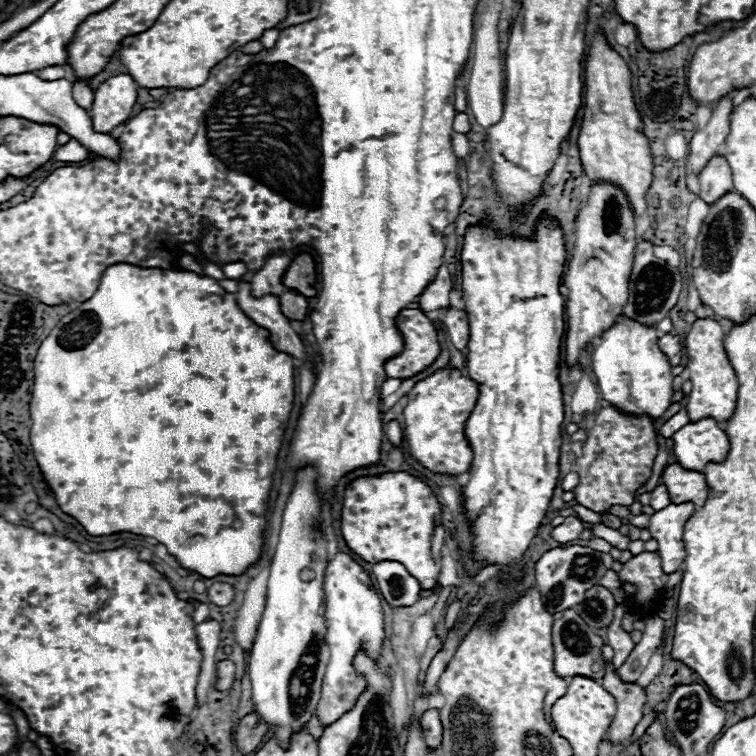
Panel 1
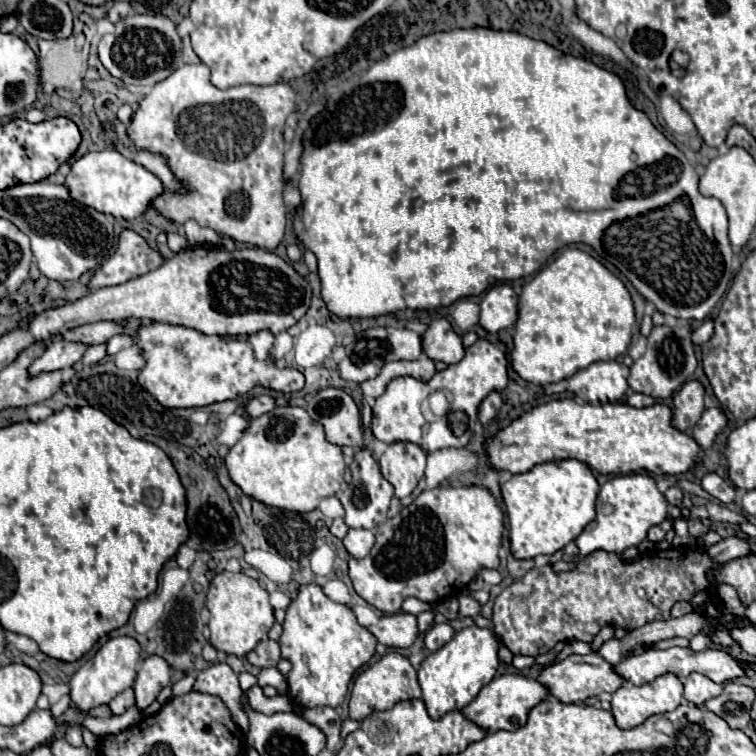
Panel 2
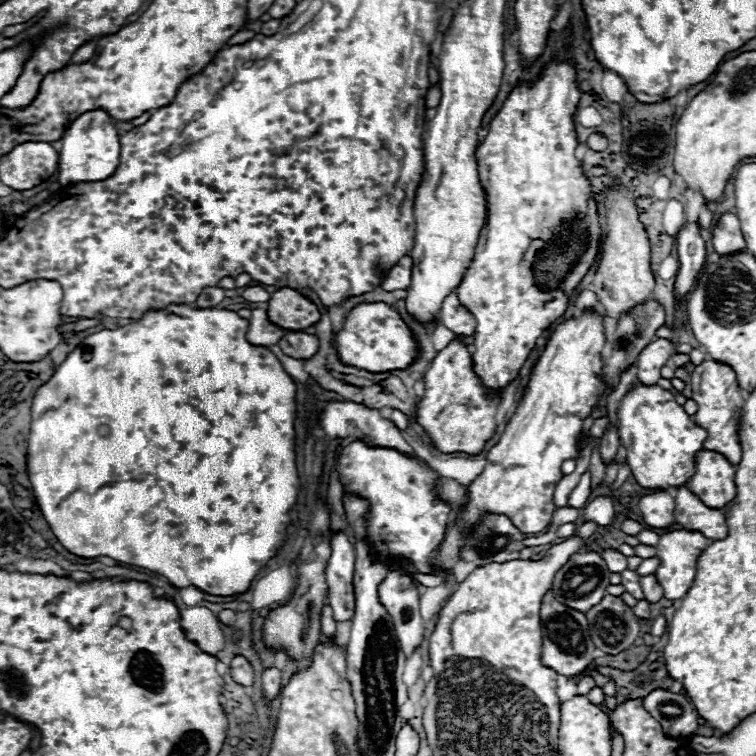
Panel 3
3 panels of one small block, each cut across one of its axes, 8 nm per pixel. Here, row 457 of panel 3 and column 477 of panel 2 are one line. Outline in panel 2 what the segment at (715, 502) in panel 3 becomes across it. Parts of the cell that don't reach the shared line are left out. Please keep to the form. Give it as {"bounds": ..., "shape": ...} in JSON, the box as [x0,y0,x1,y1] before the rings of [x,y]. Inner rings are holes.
{"bounds":[462,674,548,732],"shape":[[[506,674],[506,676],[494,678],[490,684],[486,684],[480,690],[480,694],[476,696],[476,700],[472,700],[466,708],[462,708],[462,712],[466,714],[466,718],[476,722],[486,732],[516,730],[526,724],[528,712],[536,704],[540,704],[546,696],[548,696],[548,690],[536,678],[528,678],[528,676],[520,676],[520,674]]]}

